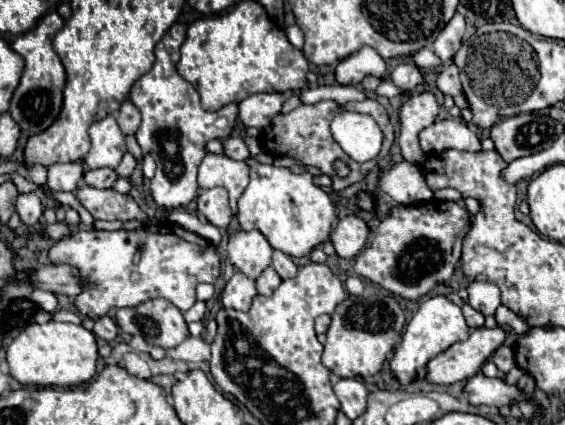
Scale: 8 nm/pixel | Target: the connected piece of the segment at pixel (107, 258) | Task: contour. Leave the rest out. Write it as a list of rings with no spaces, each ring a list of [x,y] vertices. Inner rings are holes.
[[[174,223],[146,225],[138,231],[80,229],[62,237],[50,249],[50,259],[52,263],[80,267],[80,271],[92,279],[92,287],[76,297],[78,311],[90,319],[104,317],[112,307],[136,307],[154,297],[164,297],[180,311],[188,311],[196,303],[196,285],[214,283],[220,273],[220,257],[216,247],[200,235]],[[138,249],[142,255],[138,265],[134,265],[132,257]]]

